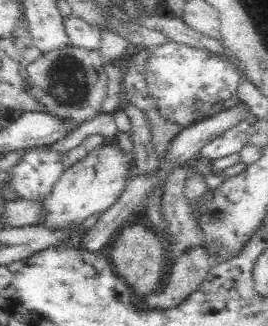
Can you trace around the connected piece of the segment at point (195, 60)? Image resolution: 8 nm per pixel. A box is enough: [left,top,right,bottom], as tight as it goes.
[146,41,240,130]

